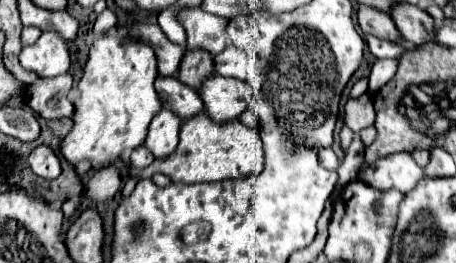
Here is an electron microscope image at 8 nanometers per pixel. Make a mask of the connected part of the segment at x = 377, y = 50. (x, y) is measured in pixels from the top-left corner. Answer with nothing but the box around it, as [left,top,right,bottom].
[366,36,404,58]

